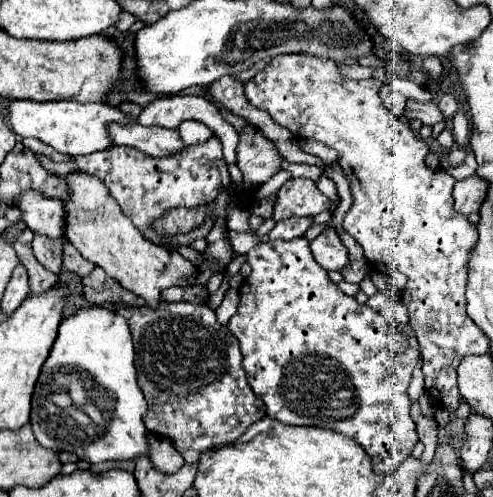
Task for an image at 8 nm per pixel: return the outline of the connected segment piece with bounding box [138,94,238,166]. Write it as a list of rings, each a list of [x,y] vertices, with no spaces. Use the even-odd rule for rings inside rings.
[[[180,94],[180,96],[164,96],[164,98],[152,100],[152,102],[140,112],[140,116],[138,116],[138,122],[140,122],[140,124],[144,124],[144,126],[162,126],[162,128],[178,128],[178,124],[180,124],[182,120],[196,120],[196,122],[206,124],[216,136],[220,136],[222,148],[224,148],[224,160],[226,160],[230,166],[236,166],[236,160],[234,160],[234,158],[236,158],[238,134],[236,134],[236,130],[220,116],[218,108],[216,108],[212,102],[208,102],[208,100],[200,98],[200,96],[184,96],[184,94]]]

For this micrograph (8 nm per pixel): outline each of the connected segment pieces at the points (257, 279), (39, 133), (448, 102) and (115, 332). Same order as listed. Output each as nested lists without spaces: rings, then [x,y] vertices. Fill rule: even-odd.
[[[294,238],[290,242],[286,240],[268,240],[262,242],[258,246],[254,246],[248,254],[246,254],[246,262],[252,266],[252,274],[246,278],[246,286],[248,288],[240,288],[240,304],[238,304],[238,312],[230,318],[228,322],[228,330],[240,340],[240,348],[244,354],[244,370],[248,374],[248,382],[252,386],[252,390],[264,400],[266,404],[266,412],[268,416],[284,422],[284,424],[296,424],[296,426],[320,426],[320,428],[330,428],[334,432],[340,432],[352,440],[356,440],[366,454],[372,458],[372,470],[376,474],[388,474],[394,472],[394,468],[400,466],[400,462],[404,462],[414,444],[418,442],[418,434],[416,434],[416,424],[410,418],[410,398],[408,398],[408,386],[410,386],[410,378],[412,374],[402,374],[406,368],[402,364],[402,354],[394,352],[394,348],[390,346],[390,336],[388,336],[388,322],[382,314],[378,314],[376,310],[372,310],[366,304],[358,304],[356,298],[350,298],[346,294],[342,294],[338,290],[338,286],[328,278],[328,272],[324,268],[320,268],[320,264],[316,264],[312,252],[310,252],[310,244],[308,240],[302,238]]]
[[[14,100],[10,104],[10,124],[12,130],[26,138],[34,136],[40,142],[56,148],[62,154],[70,156],[86,156],[98,150],[110,148],[114,142],[108,134],[108,126],[112,122],[116,124],[130,124],[134,122],[130,116],[126,116],[120,108],[110,108],[102,102],[34,102],[34,100]]]
[[[446,94],[444,98],[440,98],[438,108],[440,108],[444,118],[452,118],[456,114],[456,110],[458,110],[458,100],[452,94]]]
[[[84,306],[76,314],[64,318],[32,396],[30,424],[36,440],[44,448],[72,452],[90,464],[108,460],[124,462],[140,456],[148,458],[150,442],[144,426],[144,412],[146,400],[138,386],[134,346],[126,320],[100,306]],[[88,400],[92,400],[92,412],[84,414]],[[72,406],[74,416],[66,416],[66,410]]]

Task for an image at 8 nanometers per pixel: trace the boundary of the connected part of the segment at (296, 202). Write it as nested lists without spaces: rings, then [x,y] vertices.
[[[290,178],[280,190],[274,206],[274,218],[284,220],[290,216],[316,216],[326,212],[330,200],[316,188],[314,180]]]

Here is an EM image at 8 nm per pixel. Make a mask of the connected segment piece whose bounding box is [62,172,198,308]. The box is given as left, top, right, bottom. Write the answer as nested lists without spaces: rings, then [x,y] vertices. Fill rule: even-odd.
[[[72,172],[64,176],[68,184],[68,200],[64,200],[64,228],[66,238],[72,242],[86,260],[104,268],[108,276],[124,284],[130,292],[142,296],[150,308],[158,308],[160,292],[170,286],[188,286],[188,276],[198,270],[178,252],[172,254],[162,246],[148,242],[140,230],[122,214],[118,202],[110,196],[106,184],[96,176]]]

